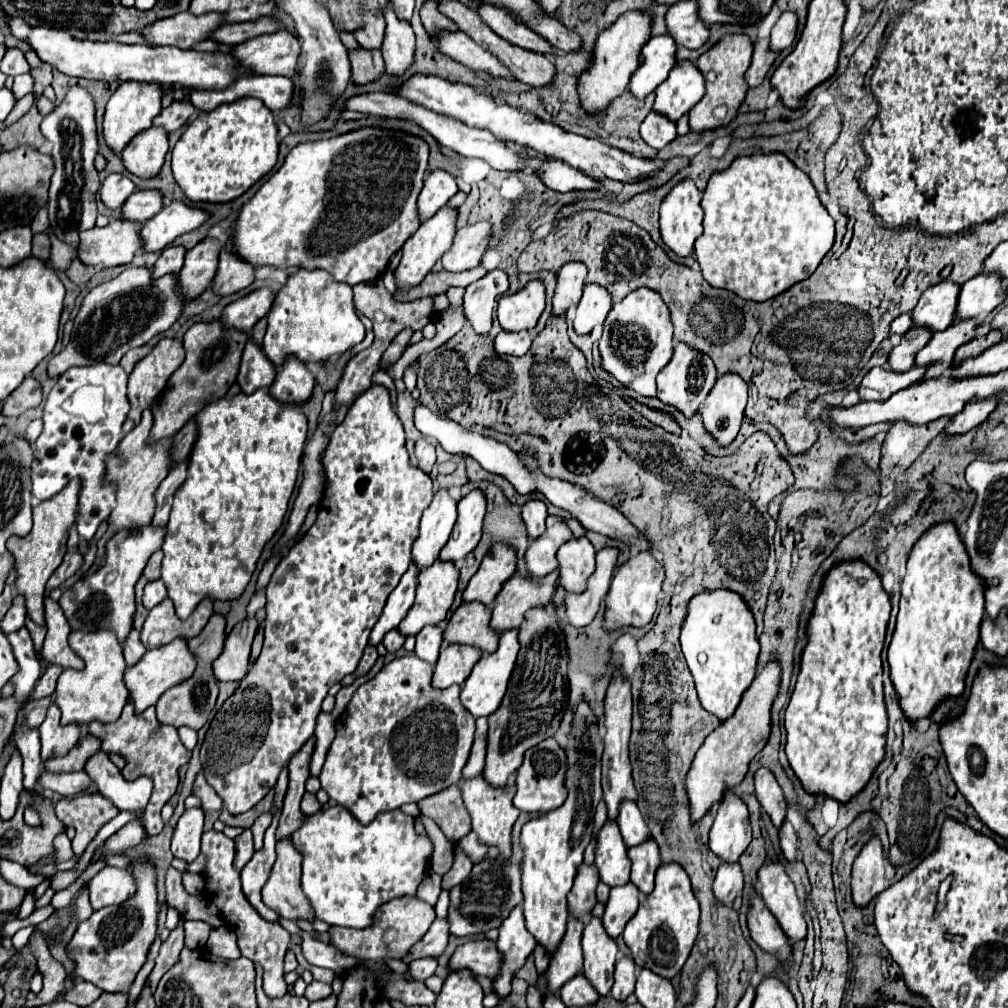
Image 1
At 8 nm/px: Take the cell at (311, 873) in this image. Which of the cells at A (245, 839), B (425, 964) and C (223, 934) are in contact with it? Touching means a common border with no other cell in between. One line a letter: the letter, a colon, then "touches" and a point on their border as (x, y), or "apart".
A: apart
B: apart
C: apart

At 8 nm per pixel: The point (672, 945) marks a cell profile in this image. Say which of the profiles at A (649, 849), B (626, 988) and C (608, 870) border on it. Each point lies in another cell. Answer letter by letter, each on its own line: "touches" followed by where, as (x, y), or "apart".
A: touches (654, 881)
B: touches (633, 960)
C: apart

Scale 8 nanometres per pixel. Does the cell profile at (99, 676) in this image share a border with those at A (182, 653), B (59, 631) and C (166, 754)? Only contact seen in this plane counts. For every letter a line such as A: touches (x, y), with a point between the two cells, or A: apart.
A: touches (125, 682)
B: touches (76, 654)
C: touches (110, 721)

